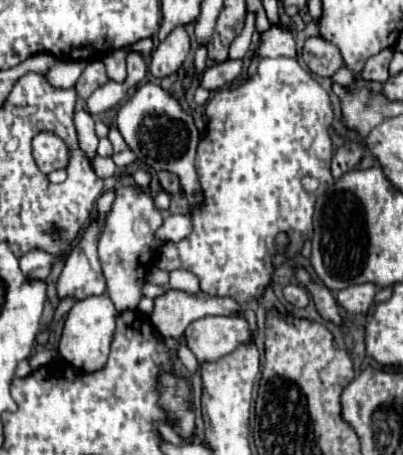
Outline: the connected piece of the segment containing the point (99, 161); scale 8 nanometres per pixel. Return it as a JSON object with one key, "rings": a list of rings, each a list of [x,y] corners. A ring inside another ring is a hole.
{"rings":[[[94,156],[92,158],[92,166],[94,166],[94,170],[96,170],[96,174],[100,178],[108,178],[108,176],[112,176],[116,172],[116,164],[108,156],[106,158],[104,156]]]}

